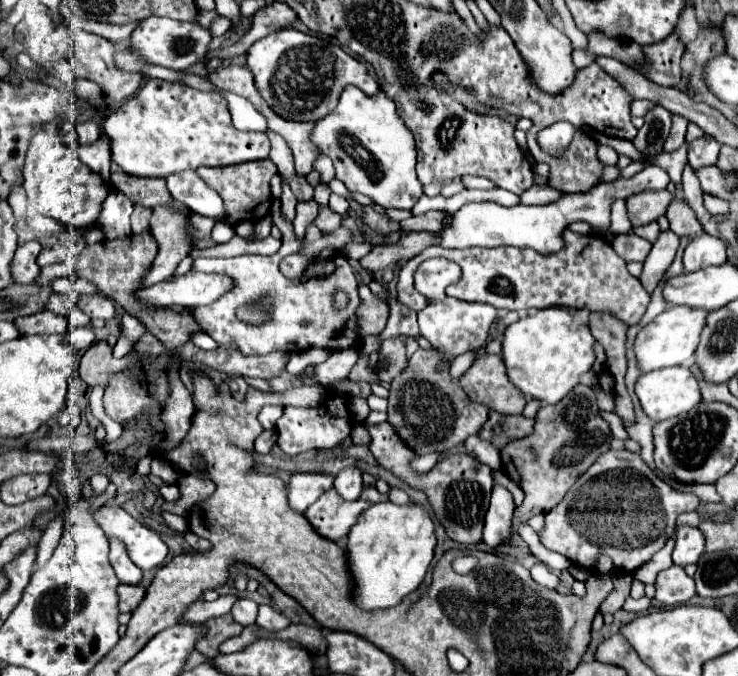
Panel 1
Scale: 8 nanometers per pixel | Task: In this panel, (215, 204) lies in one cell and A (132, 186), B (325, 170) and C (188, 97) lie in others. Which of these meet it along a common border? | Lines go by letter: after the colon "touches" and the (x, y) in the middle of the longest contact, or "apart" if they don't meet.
A: touches (169, 190)
B: apart
C: touches (180, 172)

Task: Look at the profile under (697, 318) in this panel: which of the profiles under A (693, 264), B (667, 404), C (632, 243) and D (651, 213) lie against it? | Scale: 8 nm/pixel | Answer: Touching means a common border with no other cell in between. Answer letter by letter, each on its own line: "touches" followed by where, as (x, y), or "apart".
A: apart
B: touches (662, 368)
C: apart
D: apart

